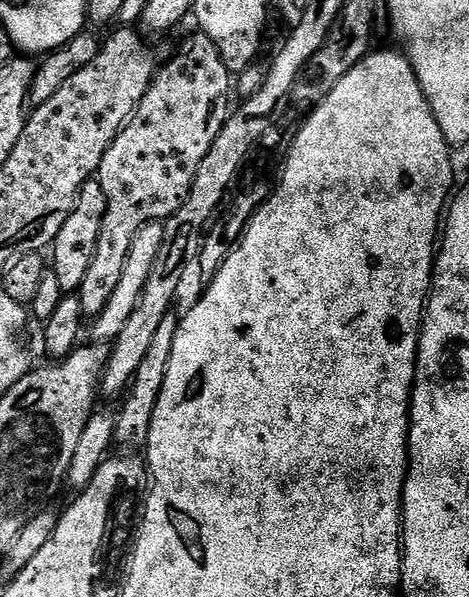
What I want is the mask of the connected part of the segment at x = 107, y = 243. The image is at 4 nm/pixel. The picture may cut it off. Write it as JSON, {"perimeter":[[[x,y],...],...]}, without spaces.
{"perimeter":[[[204,34],[196,35],[187,37],[181,49],[166,64],[164,61],[158,67],[157,75],[136,112],[129,117],[129,123],[121,129],[115,142],[111,142],[107,154],[103,154],[99,179],[103,194],[107,194],[109,201],[103,214],[95,256],[91,258],[91,266],[87,266],[87,274],[75,293],[79,298],[82,317],[92,318],[103,314],[107,302],[111,302],[111,294],[115,294],[115,286],[119,286],[119,278],[123,278],[123,266],[127,262],[127,254],[131,252],[131,242],[135,242],[135,234],[139,234],[143,226],[168,220],[175,210],[179,210],[181,201],[187,198],[195,182],[195,170],[199,170],[199,162],[207,158],[211,142],[215,142],[219,130],[231,115],[231,74],[215,42],[211,42],[211,38]]]}

